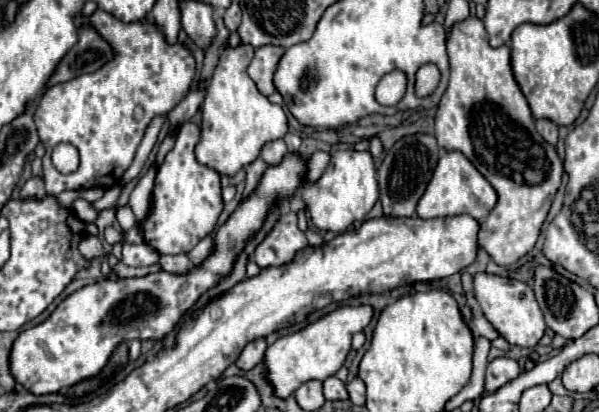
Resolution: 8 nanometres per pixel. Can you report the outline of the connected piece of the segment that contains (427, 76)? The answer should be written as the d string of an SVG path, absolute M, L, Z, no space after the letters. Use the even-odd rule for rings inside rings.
M428 63L428 65L420 67L416 73L416 95L420 95L420 97L430 95L436 89L438 81L440 81L440 71L436 65Z

